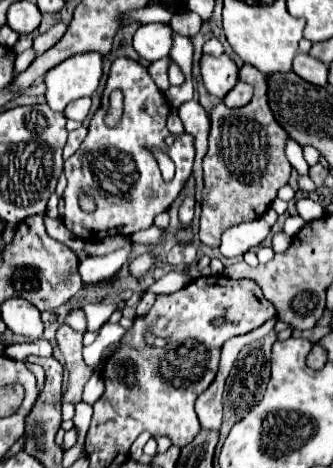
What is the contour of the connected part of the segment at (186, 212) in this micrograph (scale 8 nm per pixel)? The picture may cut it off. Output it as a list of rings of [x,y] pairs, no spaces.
[[[186,199],[182,205],[180,205],[180,215],[178,215],[178,219],[180,219],[180,223],[186,227],[186,225],[190,225],[192,223],[192,219],[194,219],[194,201],[192,199]]]

